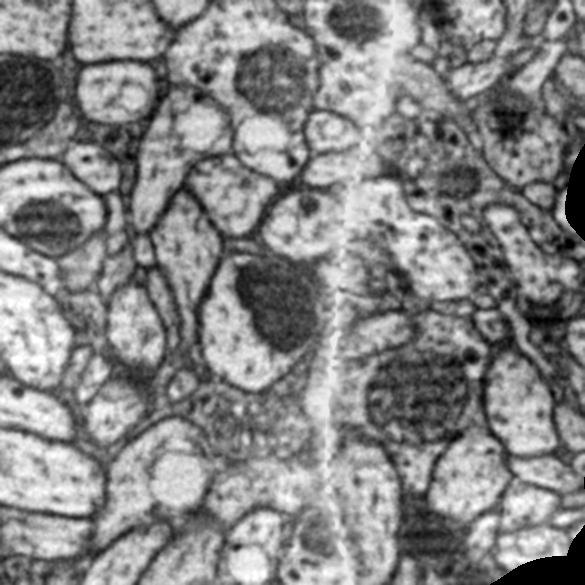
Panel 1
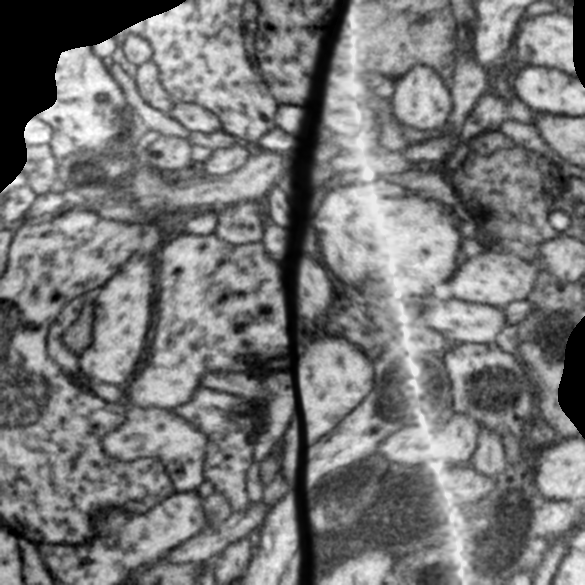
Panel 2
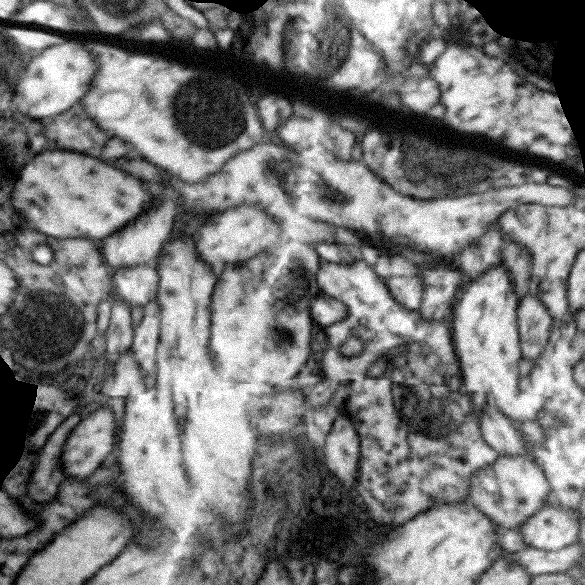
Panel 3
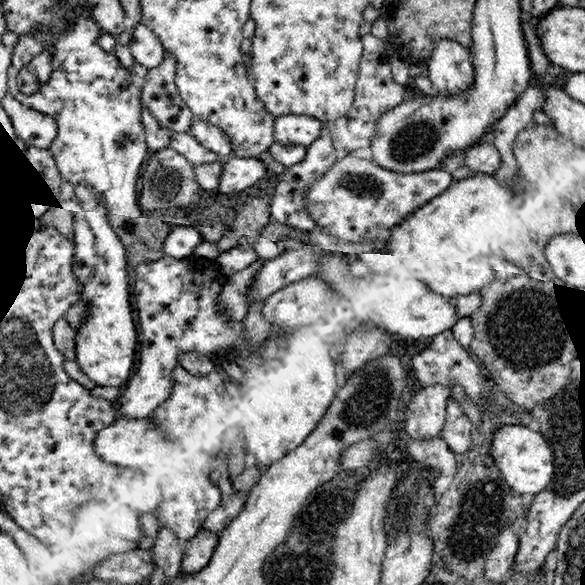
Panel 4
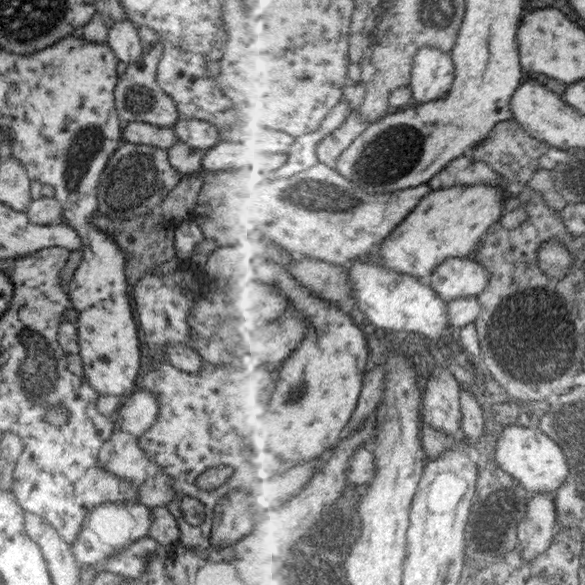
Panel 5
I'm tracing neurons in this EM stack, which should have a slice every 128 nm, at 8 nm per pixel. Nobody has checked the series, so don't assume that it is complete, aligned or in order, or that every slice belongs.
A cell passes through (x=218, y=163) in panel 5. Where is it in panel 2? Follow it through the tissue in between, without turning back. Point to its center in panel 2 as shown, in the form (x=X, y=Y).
(x=226, y=159)

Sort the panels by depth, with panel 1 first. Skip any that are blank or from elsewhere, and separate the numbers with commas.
1, 3, 5, 4, 2

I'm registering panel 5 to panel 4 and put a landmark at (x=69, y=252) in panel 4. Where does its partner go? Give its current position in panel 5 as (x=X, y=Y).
(x=77, y=259)

